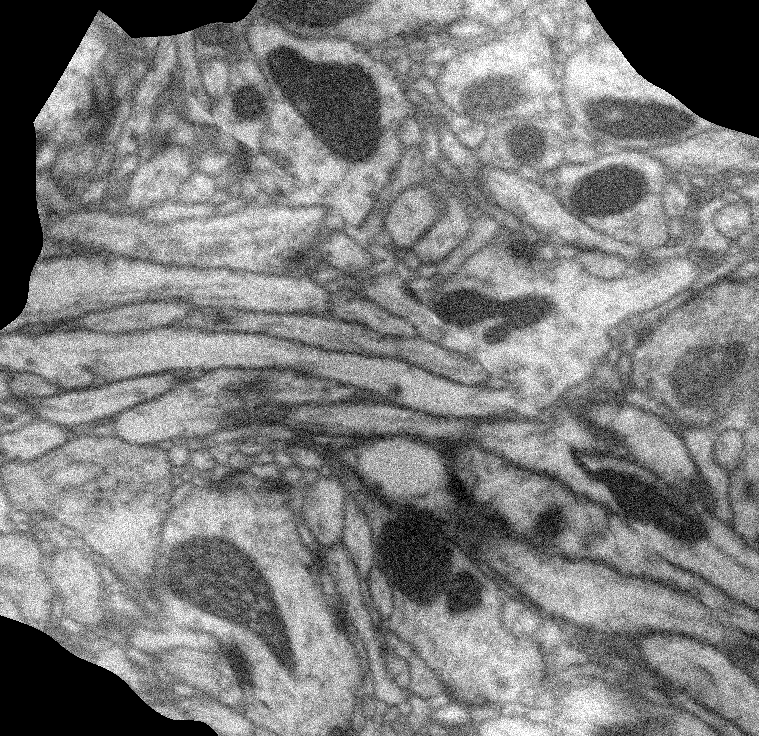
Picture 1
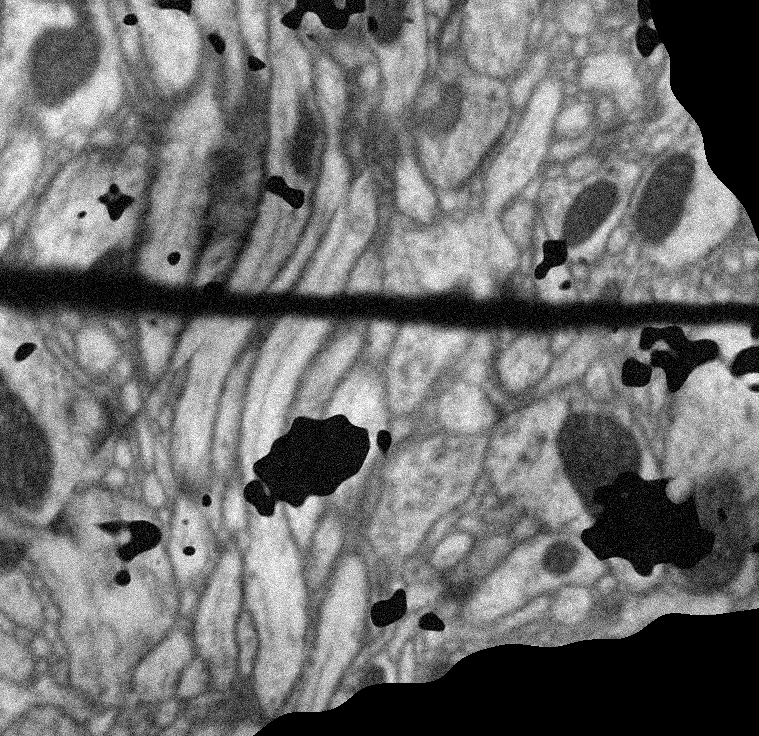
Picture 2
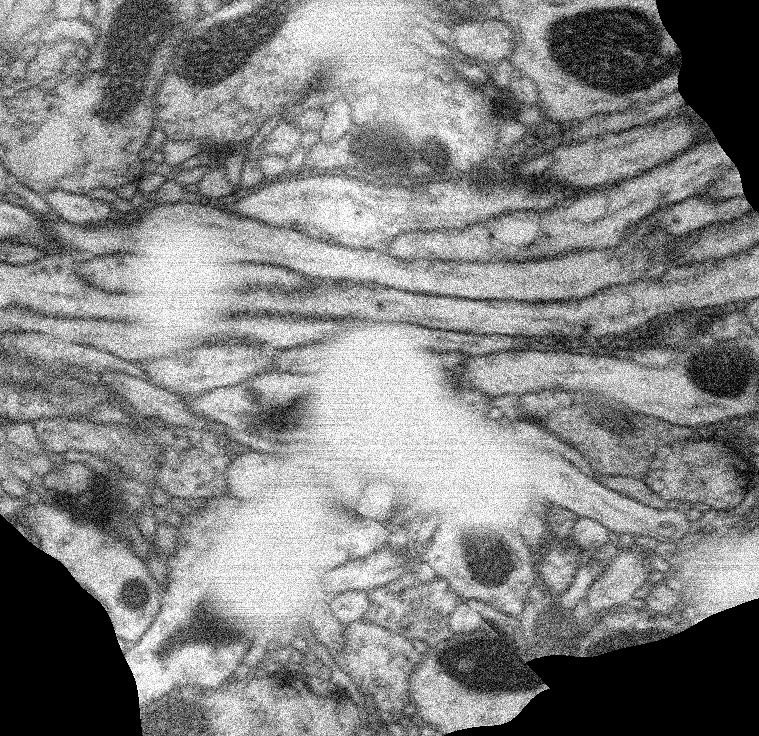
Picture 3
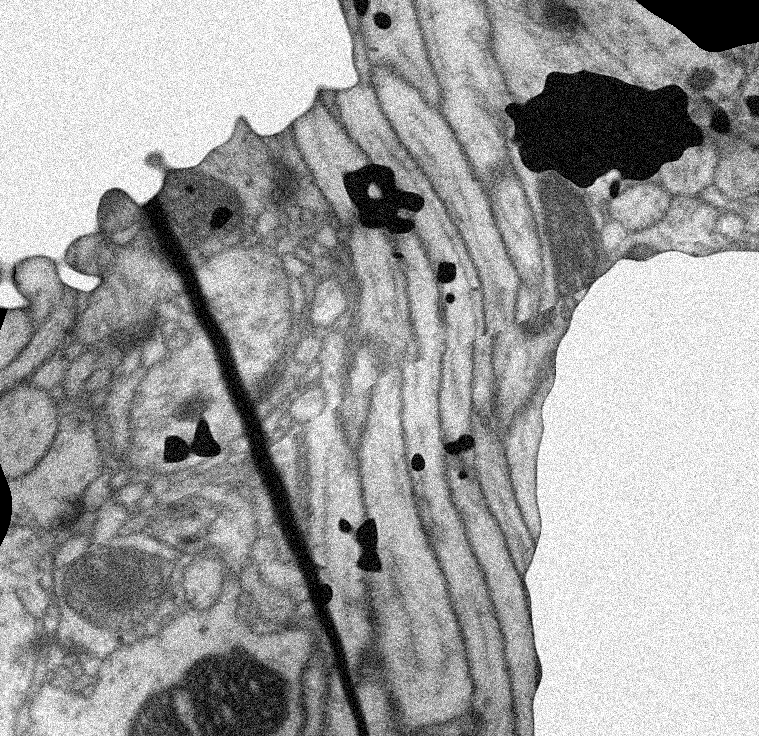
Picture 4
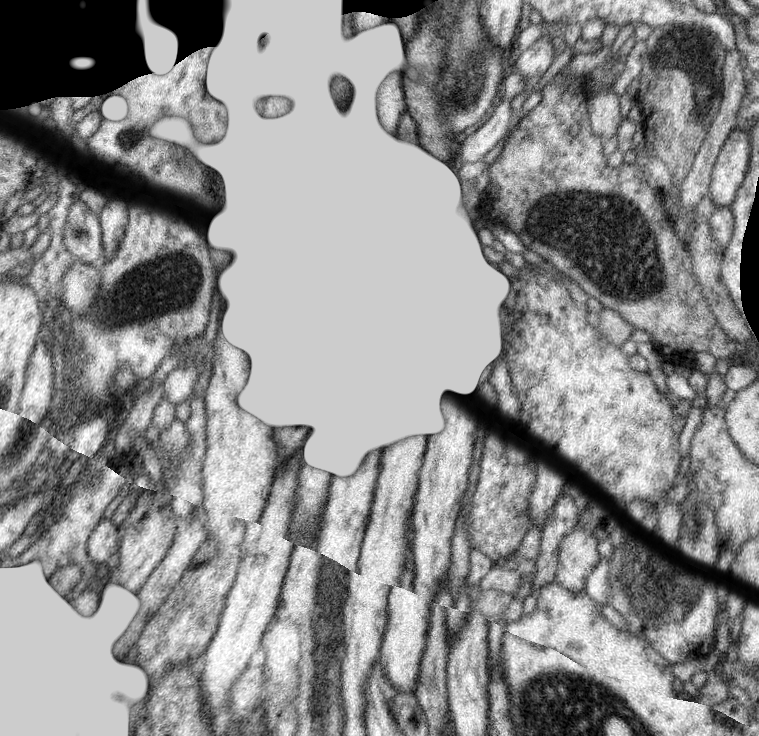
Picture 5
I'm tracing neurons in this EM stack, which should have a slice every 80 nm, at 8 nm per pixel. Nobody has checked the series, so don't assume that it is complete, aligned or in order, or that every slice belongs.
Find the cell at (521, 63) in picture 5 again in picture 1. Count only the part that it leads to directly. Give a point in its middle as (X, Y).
(24, 446)

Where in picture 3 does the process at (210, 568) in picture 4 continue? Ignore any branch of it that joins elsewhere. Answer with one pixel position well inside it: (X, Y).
(485, 40)

